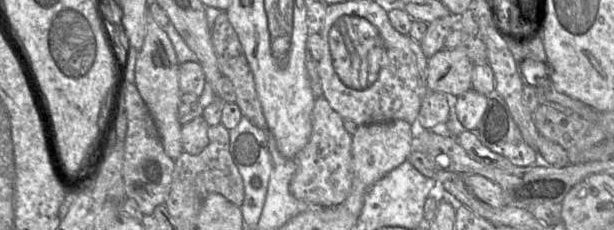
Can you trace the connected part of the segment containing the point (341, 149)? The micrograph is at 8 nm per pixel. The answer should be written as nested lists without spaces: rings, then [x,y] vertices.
[[[323,96],[315,99],[310,139],[293,158],[296,171],[290,181],[289,191],[295,198],[322,207],[338,205],[347,198],[353,179],[352,136],[345,130],[343,120]]]

